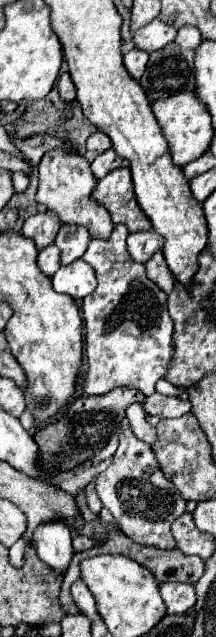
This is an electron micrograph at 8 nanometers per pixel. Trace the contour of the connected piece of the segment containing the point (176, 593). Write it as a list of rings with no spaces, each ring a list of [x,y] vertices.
[[[181,582],[159,584],[161,598],[167,606],[167,614],[187,614],[195,606],[195,586]]]

